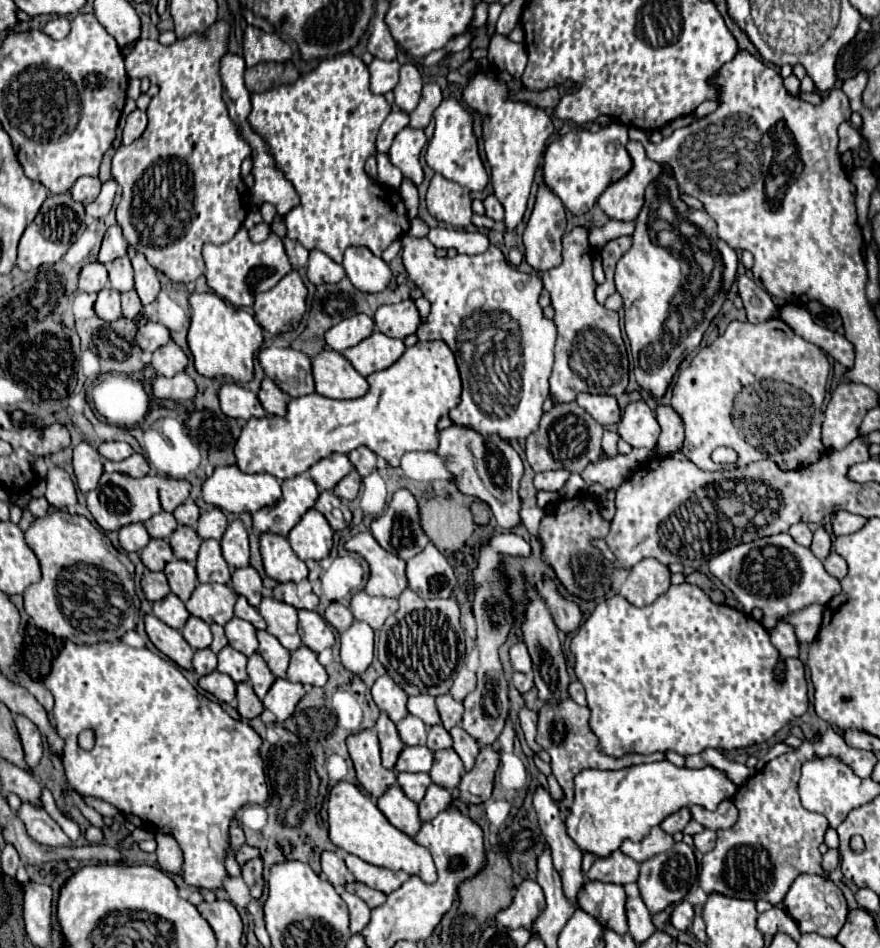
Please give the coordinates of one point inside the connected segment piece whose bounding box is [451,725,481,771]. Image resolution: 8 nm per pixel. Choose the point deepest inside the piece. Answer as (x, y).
(465, 746)

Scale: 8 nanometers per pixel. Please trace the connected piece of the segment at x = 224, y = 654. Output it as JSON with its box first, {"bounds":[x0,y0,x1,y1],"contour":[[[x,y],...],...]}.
{"bounds":[217,647,249,683],"contour":[[[223,647],[219,651],[219,665],[217,665],[217,671],[229,675],[235,683],[241,683],[241,681],[249,681],[247,677],[247,657],[239,651],[235,651],[233,647]]]}

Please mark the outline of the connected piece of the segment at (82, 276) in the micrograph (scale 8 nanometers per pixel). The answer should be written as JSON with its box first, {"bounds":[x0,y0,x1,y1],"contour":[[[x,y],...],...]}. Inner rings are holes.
{"bounds":[79,263,109,291],"contour":[[[85,263],[81,273],[79,273],[79,289],[81,291],[101,291],[103,287],[109,285],[107,279],[107,269],[103,263]]]}

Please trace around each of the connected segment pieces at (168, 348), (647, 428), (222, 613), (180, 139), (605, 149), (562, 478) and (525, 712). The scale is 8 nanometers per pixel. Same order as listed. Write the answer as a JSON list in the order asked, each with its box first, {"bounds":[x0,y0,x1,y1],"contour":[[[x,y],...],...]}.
[{"bounds":[151,341,189,377],"contour":[[[169,341],[167,345],[163,345],[163,347],[159,347],[157,351],[153,351],[153,361],[151,361],[151,365],[155,367],[155,371],[157,371],[159,375],[173,377],[173,375],[181,373],[181,371],[187,367],[187,363],[189,363],[189,357],[187,357],[185,351],[183,351],[177,343],[173,343],[173,341]]]},{"bounds":[619,401,661,447],"contour":[[[633,401],[625,407],[619,421],[619,435],[631,447],[653,447],[661,433],[651,407],[645,401]]]},{"bounds":[185,583,237,625],"contour":[[[205,583],[197,585],[191,599],[185,603],[187,611],[207,625],[225,625],[233,617],[233,607],[237,601],[237,593],[229,585]]]},{"bounds":[111,21,251,283],"contour":[[[217,21],[205,35],[191,35],[169,47],[159,41],[139,39],[135,49],[125,57],[129,78],[141,79],[147,75],[151,83],[159,85],[159,93],[153,95],[147,107],[149,125],[145,133],[133,145],[121,145],[113,157],[111,173],[123,187],[123,197],[117,205],[117,225],[123,229],[127,243],[175,283],[191,283],[203,275],[205,265],[201,247],[205,243],[221,245],[231,241],[249,213],[249,189],[243,183],[239,169],[243,159],[251,155],[251,147],[237,135],[235,123],[229,119],[221,99],[223,85],[219,77],[219,59],[227,51],[227,35],[227,23]]]},{"bounds":[543,121,631,215],"contour":[[[613,121],[609,127],[595,133],[567,133],[547,147],[543,157],[543,181],[563,201],[567,211],[571,211],[573,215],[583,215],[591,211],[605,187],[621,179],[631,169],[631,157],[625,149],[625,139],[629,139],[627,127]]]},{"bounds":[535,469,571,491],"contour":[[[555,469],[555,471],[545,471],[535,475],[535,487],[545,489],[545,491],[561,491],[565,481],[569,479],[571,473],[567,469]]]},{"bounds":[519,709,541,753],"contour":[[[521,709],[521,713],[519,713],[519,723],[521,723],[525,741],[527,741],[527,745],[531,747],[531,751],[533,751],[533,753],[539,753],[541,747],[539,747],[537,741],[535,741],[535,735],[537,735],[537,713],[533,713],[533,711],[529,711],[529,709]]]}]

